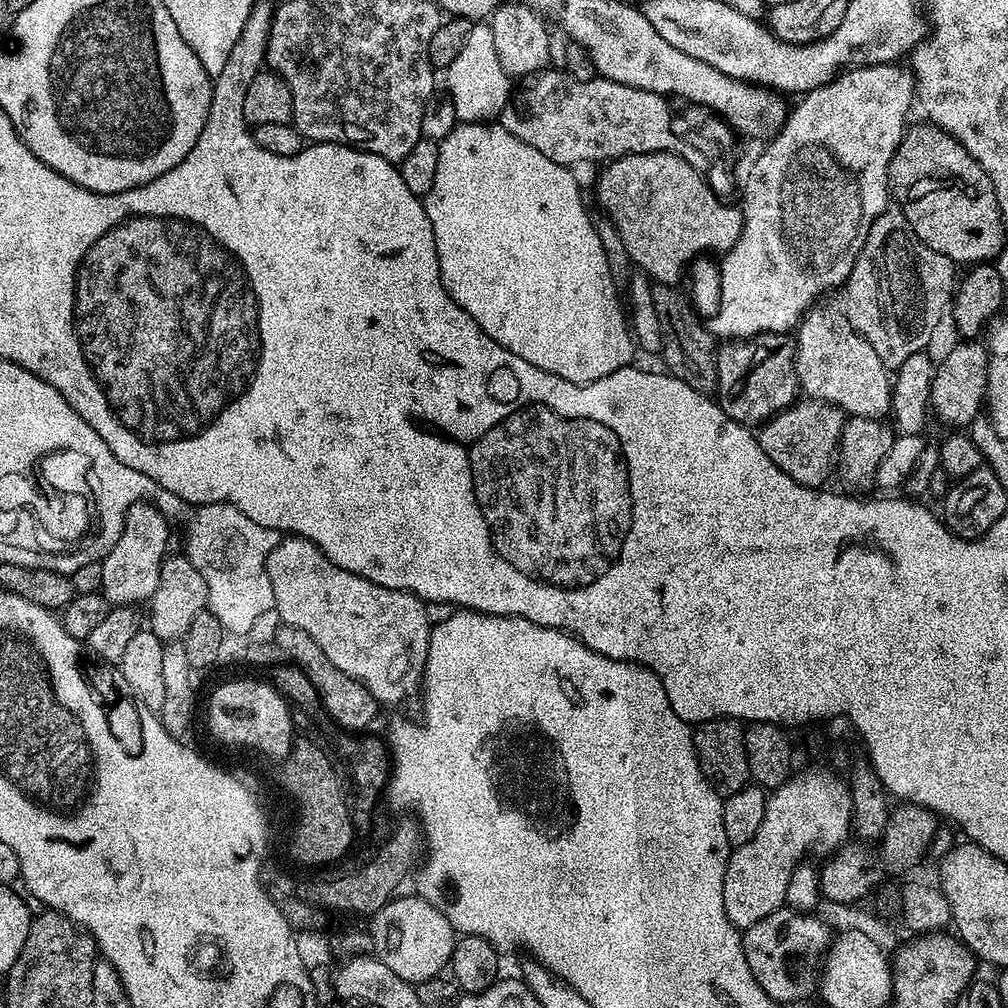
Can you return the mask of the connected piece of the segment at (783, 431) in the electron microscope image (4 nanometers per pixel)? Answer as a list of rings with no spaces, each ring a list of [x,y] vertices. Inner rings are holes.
[[[800,398],[773,416],[768,423],[760,425],[758,439],[762,450],[766,450],[766,458],[770,458],[778,470],[790,474],[790,478],[802,486],[818,488],[831,472],[833,475],[845,419],[845,413],[834,404],[828,404],[825,400]]]

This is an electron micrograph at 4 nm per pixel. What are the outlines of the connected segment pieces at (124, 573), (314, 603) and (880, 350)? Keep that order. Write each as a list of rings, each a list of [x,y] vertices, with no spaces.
[[[151,502],[135,504],[124,513],[124,525],[118,542],[114,542],[112,549],[98,564],[98,569],[100,568],[98,588],[108,599],[109,605],[140,606],[140,603],[143,605],[151,601],[154,590],[158,590],[160,568],[169,551],[168,523],[170,522],[165,513],[159,512]]]
[[[291,534],[285,535],[280,544],[270,550],[268,573],[274,590],[275,615],[280,615],[279,619],[285,624],[306,630],[306,634],[318,642],[322,654],[326,654],[342,674],[362,682],[381,705],[400,704],[421,691],[430,631],[429,609],[425,601],[418,599],[413,592],[378,586],[350,570],[342,570],[342,566],[334,566],[314,542]]]
[[[889,207],[870,226],[870,234],[866,234],[866,242],[848,275],[848,321],[854,330],[858,330],[858,334],[866,338],[866,342],[870,342],[870,346],[874,346],[874,354],[882,358],[885,368],[895,370],[916,351],[925,351],[929,347],[927,344],[931,342],[940,319],[943,316],[945,319],[949,311],[957,283],[957,265],[950,258],[938,254],[938,250],[930,250],[930,246],[926,246],[926,242],[914,234],[899,207]]]

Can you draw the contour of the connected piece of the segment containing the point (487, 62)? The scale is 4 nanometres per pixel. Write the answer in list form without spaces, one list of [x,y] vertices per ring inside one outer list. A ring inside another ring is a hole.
[[[473,23],[470,38],[466,38],[466,46],[462,46],[458,58],[450,62],[446,76],[446,92],[454,104],[460,122],[488,122],[499,117],[501,111],[509,107],[508,95],[512,92],[513,81],[502,70],[502,62],[498,62],[498,50],[494,50],[491,23]]]

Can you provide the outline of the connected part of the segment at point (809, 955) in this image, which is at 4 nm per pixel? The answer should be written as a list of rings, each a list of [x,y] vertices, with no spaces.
[[[780,907],[768,917],[743,929],[742,939],[746,962],[750,962],[750,974],[758,978],[758,986],[762,986],[765,994],[777,1005],[784,1006],[817,995],[822,961],[834,939],[834,932],[816,914]]]

